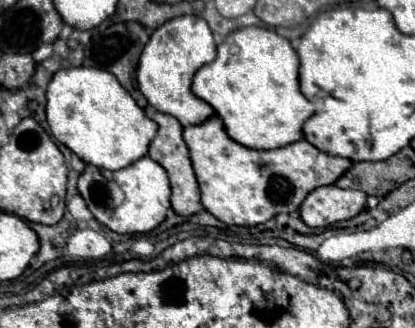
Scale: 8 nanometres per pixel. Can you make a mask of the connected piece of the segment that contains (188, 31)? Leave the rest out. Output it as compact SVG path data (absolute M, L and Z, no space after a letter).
M179 16L163 26L159 26L147 46L141 52L139 68L137 68L137 82L141 94L149 100L149 104L163 112L175 116L183 126L195 126L209 120L215 110L201 98L191 92L191 80L195 72L213 62L217 56L217 44L213 32L209 30L207 22L201 16Z

